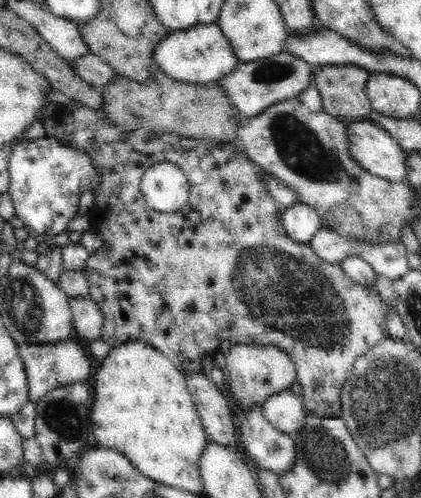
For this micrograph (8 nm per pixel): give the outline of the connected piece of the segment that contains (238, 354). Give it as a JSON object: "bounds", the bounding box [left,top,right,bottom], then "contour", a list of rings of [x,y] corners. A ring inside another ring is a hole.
{"bounds":[226,343,297,404],"contour":[[[237,343],[230,347],[226,355],[226,366],[229,371],[227,387],[237,399],[237,395],[243,395],[246,404],[249,400],[256,400],[256,403],[263,404],[273,394],[283,390],[289,390],[297,381],[296,364],[288,352],[273,344],[243,344]]]}

